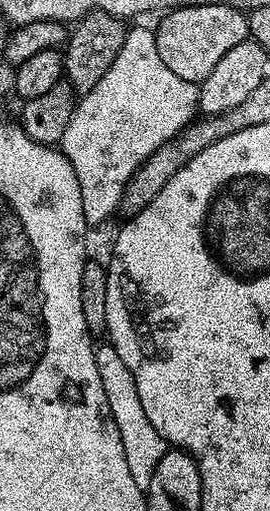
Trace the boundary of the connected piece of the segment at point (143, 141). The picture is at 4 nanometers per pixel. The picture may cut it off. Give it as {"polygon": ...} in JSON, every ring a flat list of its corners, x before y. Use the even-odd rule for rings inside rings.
{"polygon":[[138,25,127,28,124,47,120,47,120,55,112,59,112,67,104,71,100,83,92,87,92,91,81,94,74,106,74,114,64,131,60,148,62,154,72,163,72,171,76,171,76,179,80,183,80,203,84,203,84,219,87,226,94,227,106,221,115,212,119,212,122,203,122,192,132,179,134,172,148,160,152,151,156,151,165,141,178,136,187,125,195,120,198,108,199,86,192,81,180,79,160,59,160,51,156,51,155,30,145,29]]}

